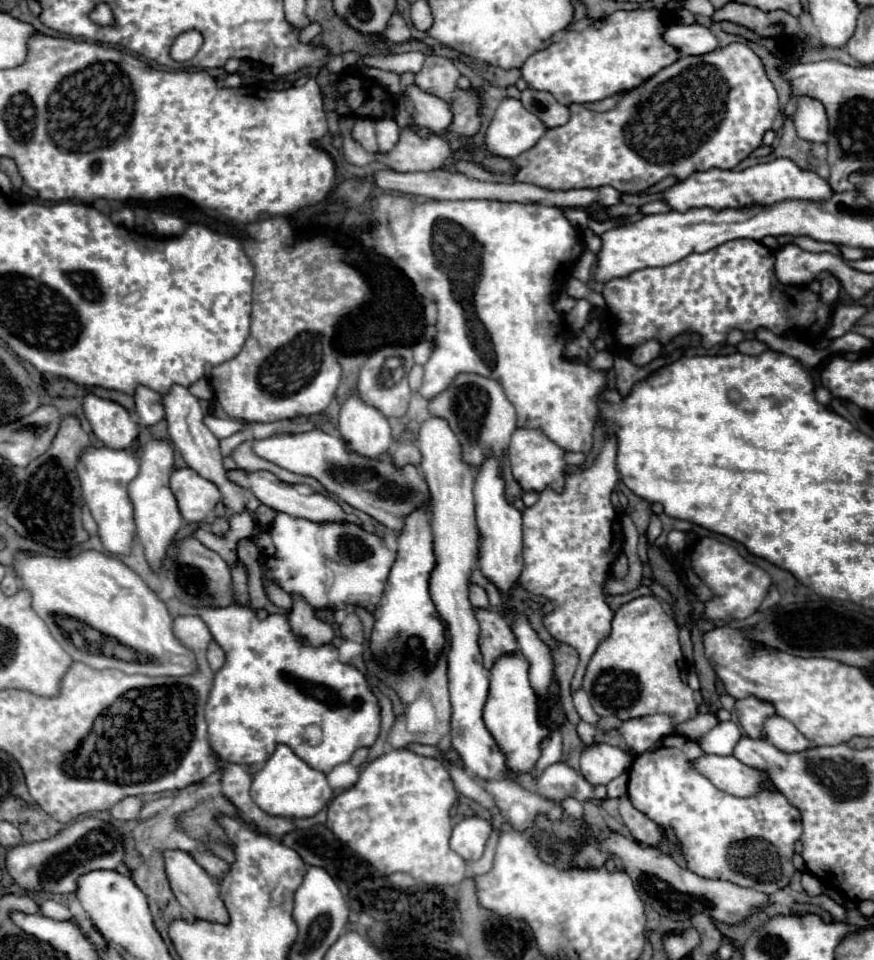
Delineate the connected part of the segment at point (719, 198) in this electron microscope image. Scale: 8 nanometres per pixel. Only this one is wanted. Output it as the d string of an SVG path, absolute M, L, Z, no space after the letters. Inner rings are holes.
M777 158L765 164L757 164L743 172L735 170L707 170L695 172L687 180L681 180L663 192L663 200L671 204L673 210L685 212L689 208L743 208L753 204L777 204L787 198L801 200L825 200L833 194L829 182L819 178L815 172L797 168L787 158Z

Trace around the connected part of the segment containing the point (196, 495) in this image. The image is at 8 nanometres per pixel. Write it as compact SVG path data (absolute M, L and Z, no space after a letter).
M191 468L173 470L169 488L173 490L177 498L177 506L181 516L193 524L203 522L215 508L215 504L221 500L221 494L217 486L205 478L201 478Z

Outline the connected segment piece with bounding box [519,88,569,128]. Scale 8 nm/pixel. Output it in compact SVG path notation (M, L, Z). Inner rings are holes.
M527 88L521 92L521 104L525 110L535 114L547 128L557 128L569 120L569 108L559 104L549 92Z

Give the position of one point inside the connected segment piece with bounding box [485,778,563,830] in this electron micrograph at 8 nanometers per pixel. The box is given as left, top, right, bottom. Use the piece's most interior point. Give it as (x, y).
(519, 806)

